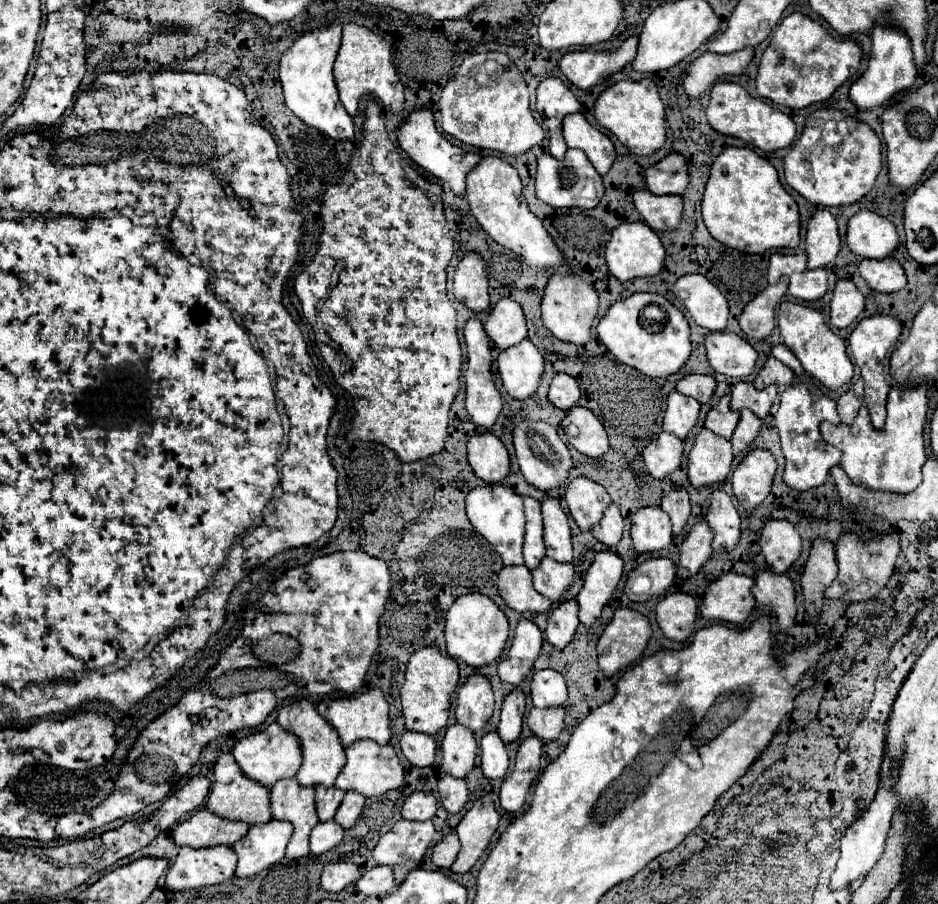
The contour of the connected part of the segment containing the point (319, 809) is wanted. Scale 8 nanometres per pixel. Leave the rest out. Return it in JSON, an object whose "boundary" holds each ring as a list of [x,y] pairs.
{"boundary":[[[316,788],[316,814],[320,822],[334,818],[344,794],[338,788]]]}

